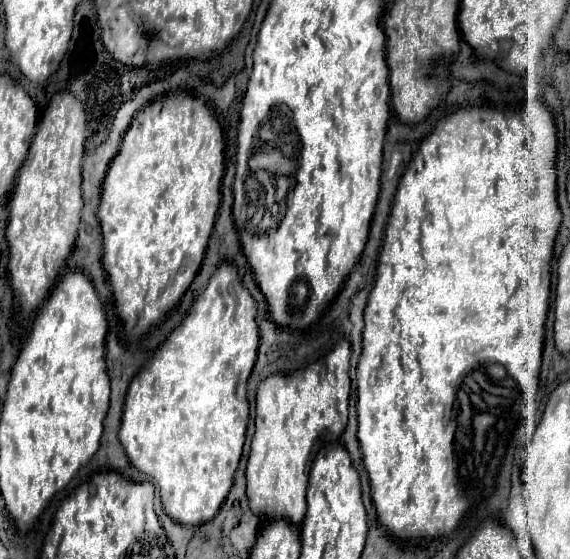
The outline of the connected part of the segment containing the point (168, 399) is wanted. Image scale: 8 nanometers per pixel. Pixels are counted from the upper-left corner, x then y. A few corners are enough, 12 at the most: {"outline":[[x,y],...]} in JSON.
{"outline":[[221,264],[129,386],[119,440],[167,516],[233,486],[259,346]]}

